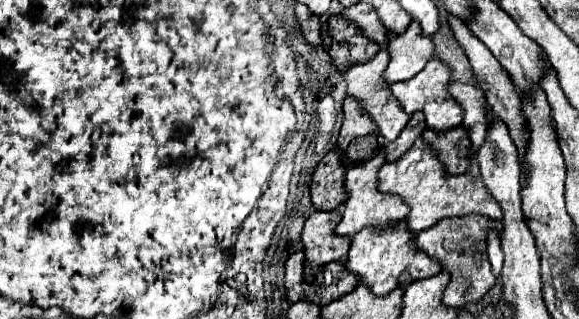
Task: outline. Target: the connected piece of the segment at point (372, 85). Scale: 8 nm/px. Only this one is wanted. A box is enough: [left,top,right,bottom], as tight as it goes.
[345,49,409,141]

